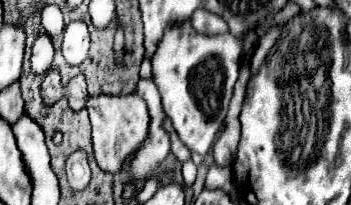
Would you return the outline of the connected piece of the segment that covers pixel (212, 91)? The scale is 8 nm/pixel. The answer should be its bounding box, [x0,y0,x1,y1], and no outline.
[151,22,241,156]

